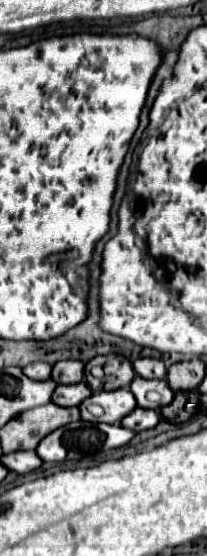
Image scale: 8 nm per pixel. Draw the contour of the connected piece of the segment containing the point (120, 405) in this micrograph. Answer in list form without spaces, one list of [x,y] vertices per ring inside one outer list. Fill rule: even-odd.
[[[116,389],[116,391],[100,391],[92,393],[84,403],[80,403],[80,417],[82,421],[98,421],[98,423],[118,423],[122,417],[126,417],[136,407],[134,395],[130,389]],[[88,403],[98,403],[104,407],[102,417],[92,417],[86,409]]]

